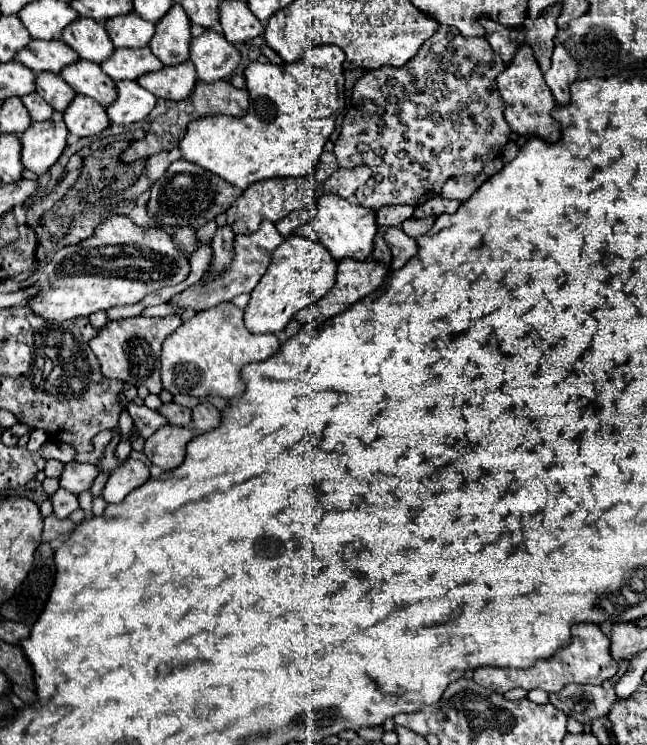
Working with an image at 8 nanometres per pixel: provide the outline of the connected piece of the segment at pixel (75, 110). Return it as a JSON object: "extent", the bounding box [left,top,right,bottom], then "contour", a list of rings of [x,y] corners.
{"extent":[64,96,110,138],"contour":[[[76,96],[74,102],[66,108],[64,122],[68,126],[68,132],[80,138],[96,136],[110,126],[106,108],[98,106],[98,102],[94,102],[92,98],[82,98],[82,96]]]}

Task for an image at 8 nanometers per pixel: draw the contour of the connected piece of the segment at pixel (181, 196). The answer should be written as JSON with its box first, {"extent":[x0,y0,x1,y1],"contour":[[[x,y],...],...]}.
{"extent":[146,160,242,230],"contour":[[[176,160],[168,166],[166,174],[152,186],[150,200],[146,204],[148,214],[156,216],[162,226],[182,228],[190,226],[198,230],[200,226],[214,220],[220,212],[226,212],[236,198],[242,196],[242,190],[218,178],[216,174],[200,168],[198,164],[190,164],[188,160]]]}

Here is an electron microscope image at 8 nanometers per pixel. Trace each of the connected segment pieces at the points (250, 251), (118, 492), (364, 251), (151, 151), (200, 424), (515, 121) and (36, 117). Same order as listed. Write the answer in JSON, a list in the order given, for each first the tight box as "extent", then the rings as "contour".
[{"extent":[170,220,284,314],"contour":[[[270,220],[262,222],[260,228],[258,228],[258,232],[254,232],[254,234],[244,234],[244,236],[236,236],[236,242],[234,242],[236,256],[234,256],[230,268],[228,268],[224,274],[220,274],[218,278],[208,280],[208,282],[202,282],[202,280],[200,280],[198,284],[190,286],[190,288],[184,290],[182,294],[174,296],[170,302],[176,304],[176,306],[184,306],[188,314],[194,314],[194,312],[200,312],[200,310],[204,310],[204,308],[212,308],[212,306],[216,306],[216,304],[220,304],[220,302],[230,302],[234,296],[238,296],[238,294],[242,294],[242,292],[252,292],[254,286],[256,286],[256,284],[260,282],[260,278],[264,276],[274,248],[276,248],[278,244],[282,244],[282,242],[284,242],[284,238],[282,238],[280,232],[276,230],[276,226],[274,226]]]},{"extent":[104,458,150,504],"contour":[[[128,458],[114,474],[110,474],[106,486],[104,486],[104,500],[108,504],[120,504],[132,490],[142,486],[150,478],[150,470],[144,462]]]},{"extent":[312,194,378,260],"contour":[[[326,194],[318,200],[318,210],[312,222],[320,242],[330,250],[334,260],[342,258],[366,260],[374,250],[374,236],[378,234],[378,224],[376,224],[376,212],[370,208],[352,204],[344,198],[338,198],[336,194]]]},{"extent":[120,82,248,164],"contour":[[[198,82],[192,96],[182,100],[182,102],[174,102],[174,100],[168,100],[166,102],[166,112],[156,116],[150,124],[150,130],[148,134],[138,140],[138,142],[132,142],[132,146],[122,152],[120,160],[130,164],[130,162],[136,162],[136,160],[146,160],[158,152],[170,152],[174,148],[178,148],[180,140],[184,138],[186,130],[188,130],[188,122],[196,120],[196,118],[202,118],[202,116],[214,116],[214,114],[226,114],[226,116],[244,116],[248,110],[248,92],[246,90],[238,90],[234,88],[230,82],[214,82],[214,84],[204,84],[204,82]]]},{"extent":[192,402,222,432],"contour":[[[200,402],[192,410],[192,428],[200,430],[200,432],[214,430],[216,426],[220,426],[220,422],[222,422],[222,412],[218,408],[214,408],[210,402]]]},{"extent":[496,46,560,142],"contour":[[[520,46],[512,62],[506,66],[506,70],[496,78],[500,96],[504,100],[504,118],[510,124],[512,132],[520,136],[538,136],[546,142],[558,142],[560,140],[560,124],[550,116],[554,104],[554,98],[550,94],[550,88],[544,82],[544,76],[538,68],[538,62],[530,50],[530,46]]]},{"extent":[21,92,54,122],"contour":[[[33,92],[24,95],[21,97],[21,100],[28,112],[30,112],[30,116],[32,116],[34,122],[50,120],[50,116],[52,116],[54,110],[52,110],[52,106],[48,102],[44,102],[44,99],[39,94]]]}]

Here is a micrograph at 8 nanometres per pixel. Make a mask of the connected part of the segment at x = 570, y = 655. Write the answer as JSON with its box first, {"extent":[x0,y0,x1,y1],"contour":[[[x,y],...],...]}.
{"extent":[474,624,618,694],"contour":[[[574,624],[572,626],[572,640],[568,646],[560,648],[554,656],[546,660],[538,660],[532,668],[518,670],[518,668],[494,668],[494,666],[480,666],[474,670],[474,682],[494,690],[496,694],[504,694],[512,688],[542,688],[546,692],[560,692],[566,684],[602,684],[604,680],[612,678],[618,672],[618,662],[610,656],[610,638],[596,626],[596,624]]]}

